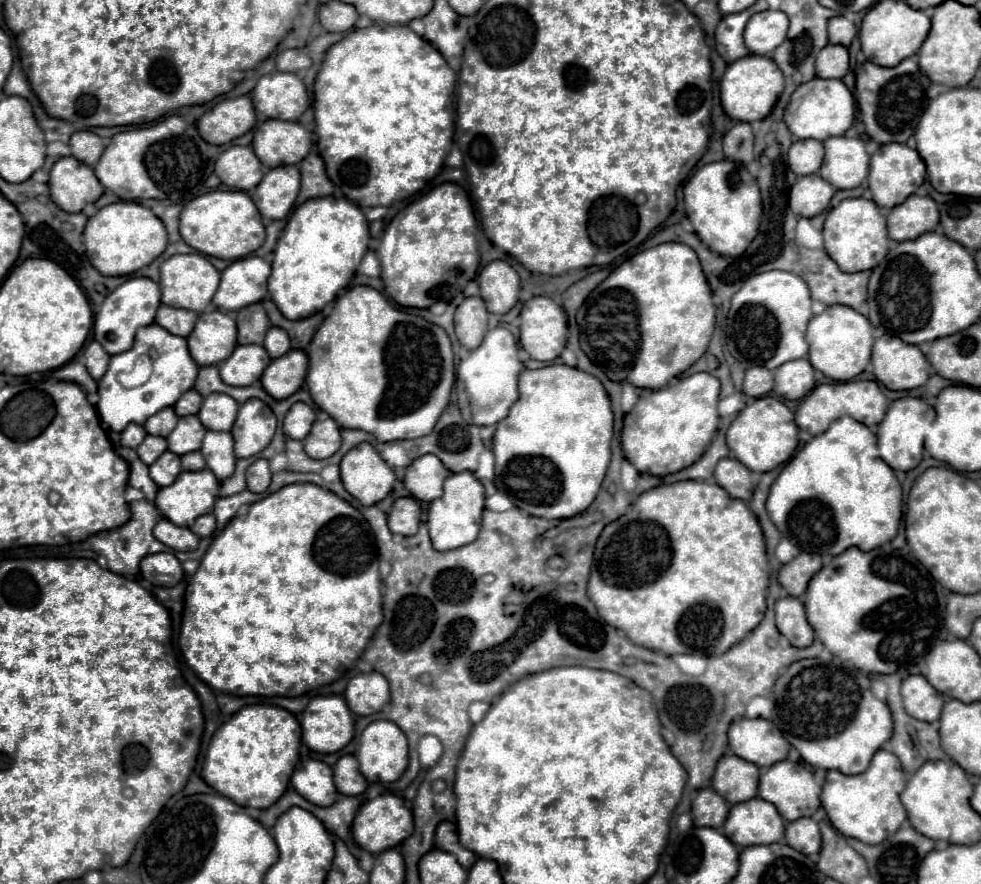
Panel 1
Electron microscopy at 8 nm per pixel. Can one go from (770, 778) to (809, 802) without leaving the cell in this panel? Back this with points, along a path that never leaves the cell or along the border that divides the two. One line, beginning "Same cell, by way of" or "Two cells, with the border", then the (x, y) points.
Same cell, by way of (793, 782)

